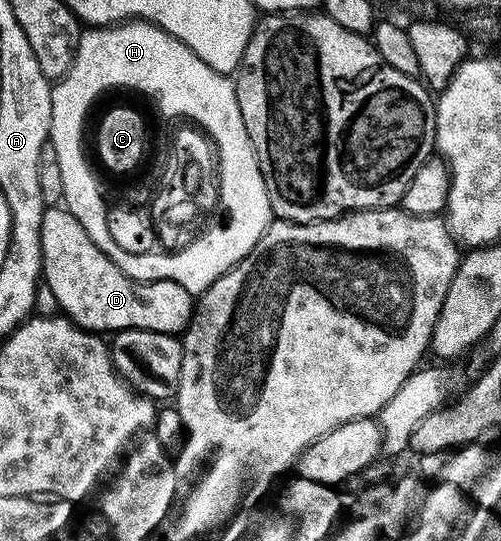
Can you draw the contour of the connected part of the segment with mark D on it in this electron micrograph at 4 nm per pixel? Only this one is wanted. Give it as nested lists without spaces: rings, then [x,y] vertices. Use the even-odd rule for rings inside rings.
[[[66,207],[44,208],[41,219],[42,280],[62,312],[90,333],[114,335],[124,329],[182,334],[195,313],[196,298],[176,281],[134,281],[93,239]]]

